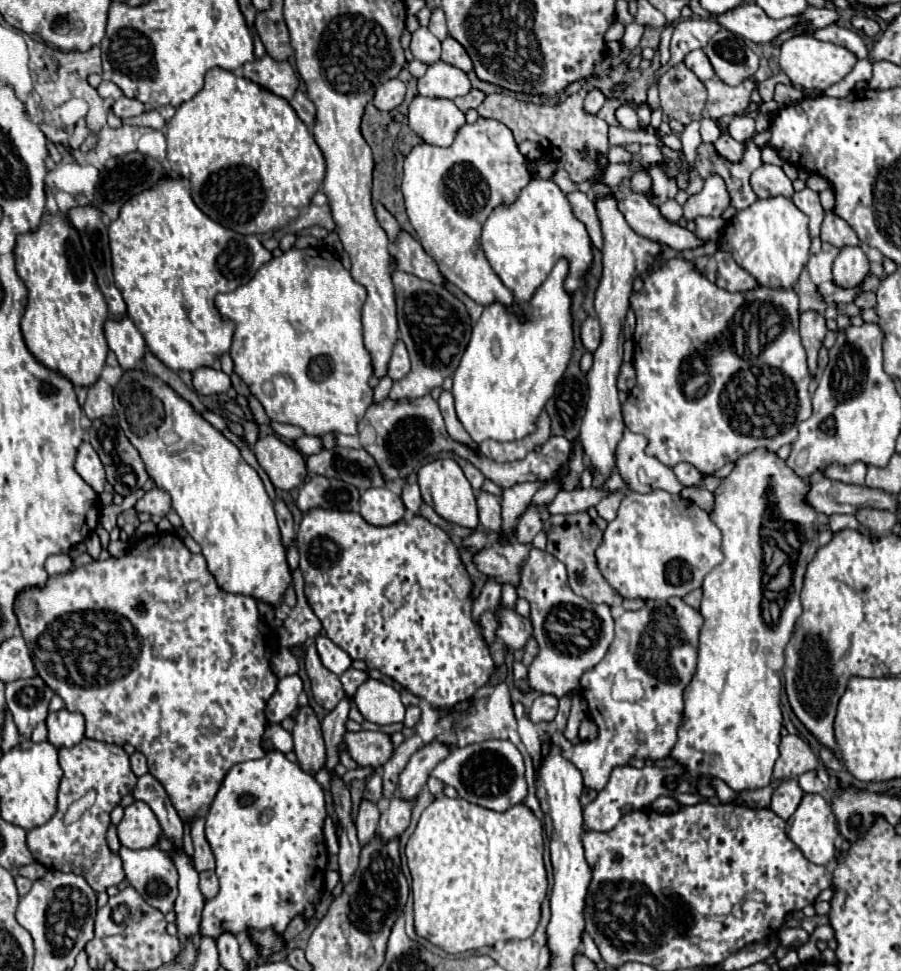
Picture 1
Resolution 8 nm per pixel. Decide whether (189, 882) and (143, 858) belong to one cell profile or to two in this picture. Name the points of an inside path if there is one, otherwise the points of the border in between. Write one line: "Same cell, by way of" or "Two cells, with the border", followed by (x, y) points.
Two cells, with the border (158, 844), (162, 850), (169, 853), (178, 871), (178, 897), (174, 904), (174, 910)

